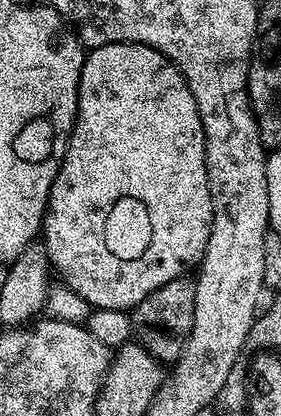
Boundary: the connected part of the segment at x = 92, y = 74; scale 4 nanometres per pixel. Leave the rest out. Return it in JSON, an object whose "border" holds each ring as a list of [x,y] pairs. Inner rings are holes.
{"border":[[[119,42],[105,46],[91,47],[85,53],[80,83],[78,84],[78,104],[76,105],[76,124],[72,127],[72,135],[68,141],[68,151],[58,168],[58,176],[54,176],[54,184],[48,197],[48,211],[44,214],[42,227],[42,249],[48,255],[51,269],[63,285],[68,286],[78,296],[86,300],[95,309],[118,309],[131,311],[154,288],[162,288],[162,284],[170,284],[170,280],[187,275],[188,270],[197,265],[204,257],[204,249],[210,240],[212,227],[212,197],[206,176],[206,160],[204,159],[204,129],[198,116],[198,108],[190,88],[180,70],[172,65],[162,52],[137,42]]]}

